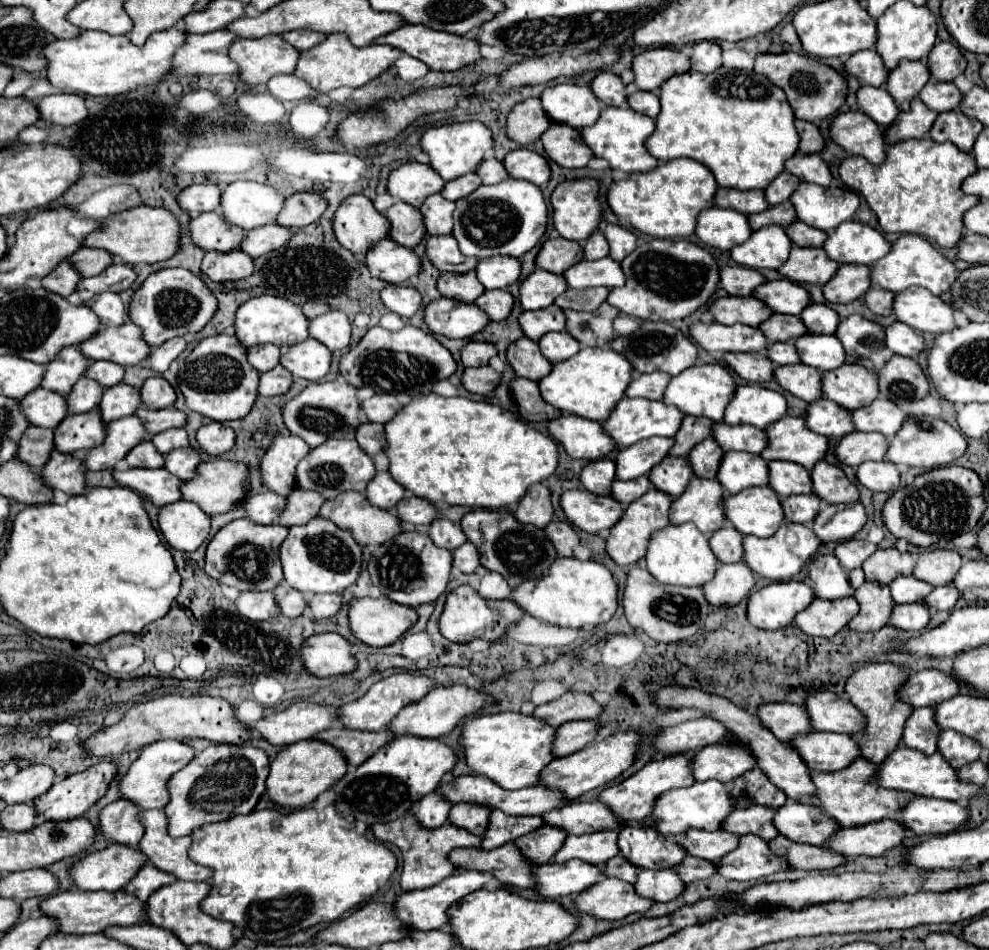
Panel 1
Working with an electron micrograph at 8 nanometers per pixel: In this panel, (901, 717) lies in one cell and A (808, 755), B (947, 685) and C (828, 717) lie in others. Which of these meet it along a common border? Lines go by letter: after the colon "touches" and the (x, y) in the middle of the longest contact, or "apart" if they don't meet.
A: touches (859, 747)
B: touches (900, 690)
C: touches (860, 711)

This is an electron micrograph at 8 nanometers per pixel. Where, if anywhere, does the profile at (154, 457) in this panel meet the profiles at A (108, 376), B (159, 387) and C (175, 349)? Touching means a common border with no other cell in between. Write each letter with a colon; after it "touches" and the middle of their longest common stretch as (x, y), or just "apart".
A: apart
B: apart
C: apart

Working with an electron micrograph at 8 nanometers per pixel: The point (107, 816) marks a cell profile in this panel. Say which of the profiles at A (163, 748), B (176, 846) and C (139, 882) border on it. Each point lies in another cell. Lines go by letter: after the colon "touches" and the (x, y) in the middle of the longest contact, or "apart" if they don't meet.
A: touches (134, 803)
B: touches (143, 828)
C: apart

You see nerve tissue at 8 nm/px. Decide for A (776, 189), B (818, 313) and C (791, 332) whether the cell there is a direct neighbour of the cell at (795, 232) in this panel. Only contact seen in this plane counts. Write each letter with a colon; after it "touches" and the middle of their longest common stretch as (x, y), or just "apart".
A: apart
B: apart
C: apart

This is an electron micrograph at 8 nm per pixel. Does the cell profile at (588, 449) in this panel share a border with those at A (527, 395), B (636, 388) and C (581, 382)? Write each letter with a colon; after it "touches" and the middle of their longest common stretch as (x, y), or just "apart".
A: touches (555, 417)
B: apart
C: touches (582, 417)

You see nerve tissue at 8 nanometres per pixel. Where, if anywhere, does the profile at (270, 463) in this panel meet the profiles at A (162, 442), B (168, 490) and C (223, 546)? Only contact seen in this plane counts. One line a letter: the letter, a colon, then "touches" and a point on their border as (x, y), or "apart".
A: apart
B: apart
C: apart

